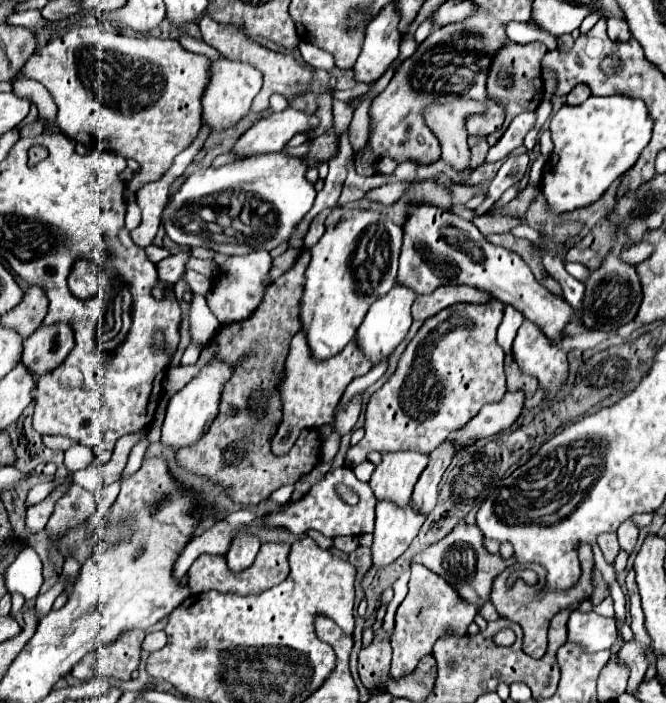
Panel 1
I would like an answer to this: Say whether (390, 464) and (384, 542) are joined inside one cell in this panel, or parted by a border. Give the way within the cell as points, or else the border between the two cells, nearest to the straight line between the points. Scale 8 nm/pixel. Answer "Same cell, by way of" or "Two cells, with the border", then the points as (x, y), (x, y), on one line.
Two cells, with the border (378, 500), (392, 501), (393, 503), (395, 503), (395, 505), (398, 505), (399, 507), (404, 507), (406, 504), (408, 504), (408, 502), (412, 502)

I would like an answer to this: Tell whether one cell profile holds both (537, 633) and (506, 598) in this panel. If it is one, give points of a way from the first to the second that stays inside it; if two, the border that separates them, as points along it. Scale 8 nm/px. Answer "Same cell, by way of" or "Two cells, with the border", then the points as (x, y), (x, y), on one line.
Same cell, by way of (523, 610)

